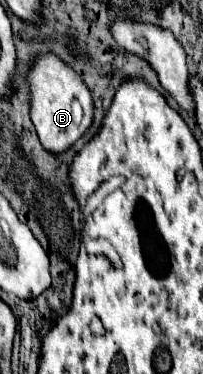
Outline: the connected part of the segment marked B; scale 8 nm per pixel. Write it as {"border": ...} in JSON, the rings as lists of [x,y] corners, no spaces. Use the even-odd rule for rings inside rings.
{"border":[[[55,55],[37,57],[29,73],[31,119],[45,151],[65,153],[93,123],[93,99],[81,77]]]}

